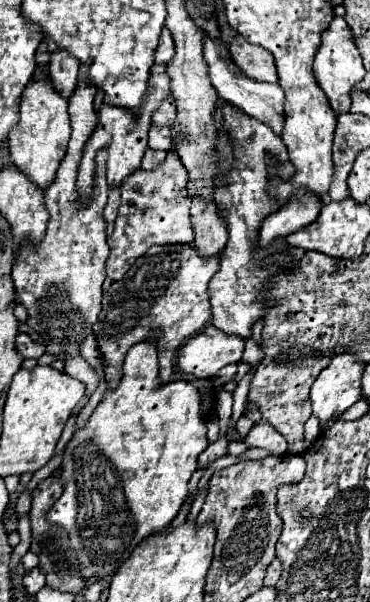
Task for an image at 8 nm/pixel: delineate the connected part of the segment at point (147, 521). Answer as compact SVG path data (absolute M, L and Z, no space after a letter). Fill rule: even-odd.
M156 334L130 348L122 366L122 380L116 390L106 392L90 420L78 430L64 450L60 476L66 480L64 494L50 508L48 520L60 524L70 534L70 546L78 552L82 574L86 578L100 578L114 574L134 548L150 534L170 526L176 518L186 494L188 480L198 468L198 456L206 450L206 424L200 416L200 396L192 382L174 380L160 384L158 356L154 346Z

